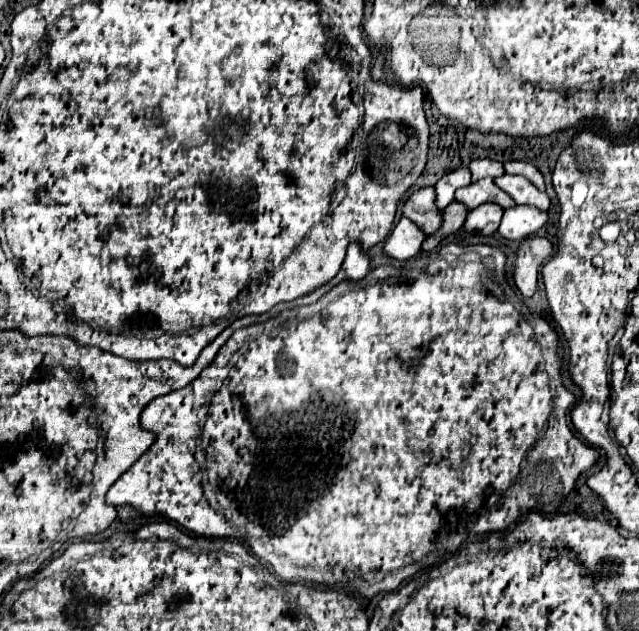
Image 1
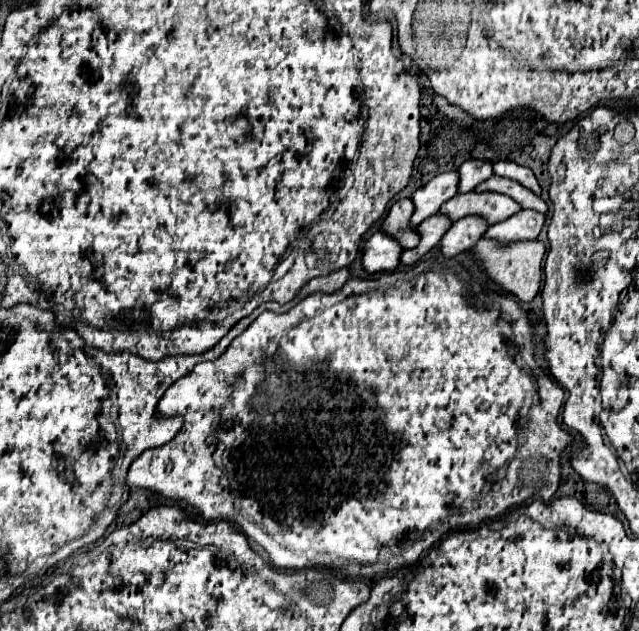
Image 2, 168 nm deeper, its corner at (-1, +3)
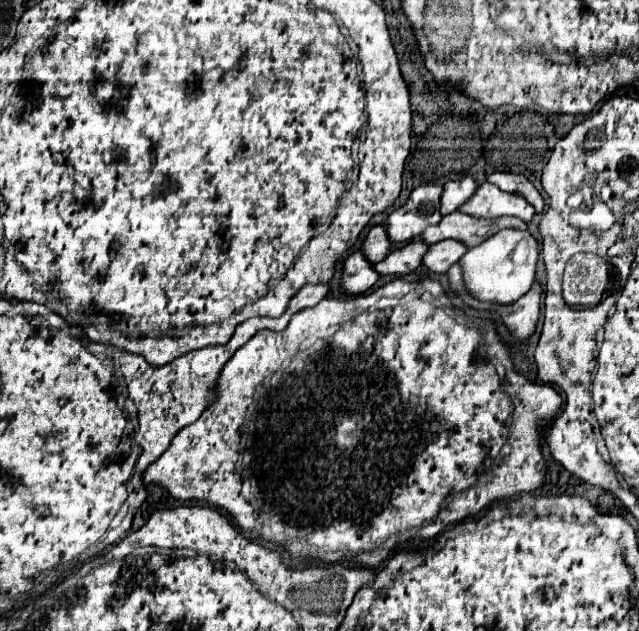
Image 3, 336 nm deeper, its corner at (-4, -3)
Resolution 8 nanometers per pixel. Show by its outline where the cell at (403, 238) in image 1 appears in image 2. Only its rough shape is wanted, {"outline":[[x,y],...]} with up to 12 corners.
{"outline":[[375,232],[363,246],[363,268],[393,272],[403,246]]}

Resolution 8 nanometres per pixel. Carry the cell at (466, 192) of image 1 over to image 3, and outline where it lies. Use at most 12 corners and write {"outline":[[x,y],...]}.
{"outline":[[456,210],[418,236],[424,244],[452,238],[474,248],[504,228],[526,230],[508,216],[474,218]]}

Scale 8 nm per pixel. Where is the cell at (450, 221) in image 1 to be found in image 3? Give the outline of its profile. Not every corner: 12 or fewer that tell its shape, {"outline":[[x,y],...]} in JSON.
{"outline":[[410,242],[372,268],[380,276],[406,276],[422,264],[424,242]]}

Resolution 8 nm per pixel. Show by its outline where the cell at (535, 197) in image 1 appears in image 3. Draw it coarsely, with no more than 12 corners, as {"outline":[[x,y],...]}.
{"outline":[[484,182],[458,208],[476,218],[516,216],[534,208],[516,194]]}

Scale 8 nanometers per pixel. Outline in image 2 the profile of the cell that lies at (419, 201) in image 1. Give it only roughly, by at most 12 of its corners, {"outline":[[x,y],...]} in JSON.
{"outline":[[399,198],[381,230],[403,248],[413,248],[419,234],[409,226],[413,200]]}

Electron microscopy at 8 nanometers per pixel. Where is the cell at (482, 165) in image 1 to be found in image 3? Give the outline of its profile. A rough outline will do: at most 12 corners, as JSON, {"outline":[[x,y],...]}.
{"outline":[[472,176],[446,182],[440,214],[448,216],[474,194]]}

